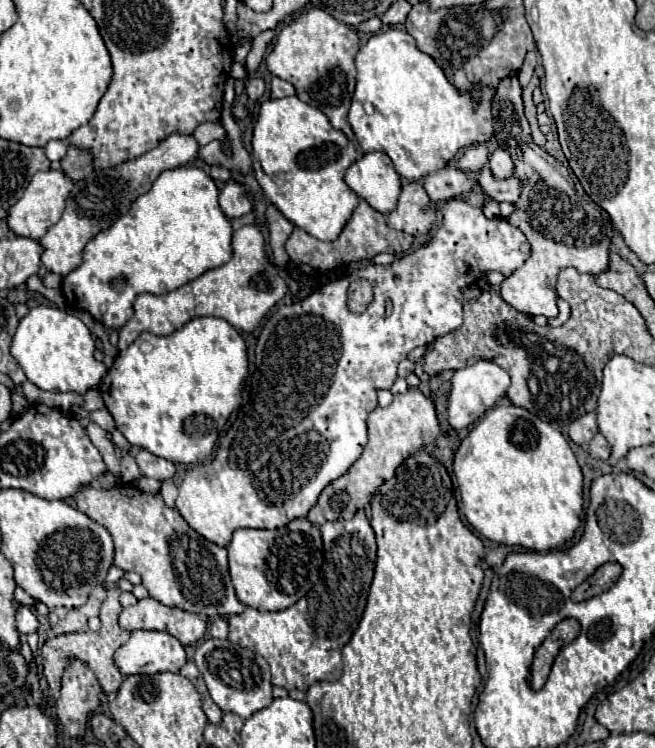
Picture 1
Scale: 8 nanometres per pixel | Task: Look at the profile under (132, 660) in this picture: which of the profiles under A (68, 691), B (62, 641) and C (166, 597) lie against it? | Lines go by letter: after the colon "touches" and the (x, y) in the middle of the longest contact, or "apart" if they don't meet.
A: apart
B: touches (114, 653)
C: apart

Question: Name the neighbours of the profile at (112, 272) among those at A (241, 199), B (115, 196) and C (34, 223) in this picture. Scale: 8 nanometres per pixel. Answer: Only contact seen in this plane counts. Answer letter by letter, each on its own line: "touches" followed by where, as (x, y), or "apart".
A: touches (220, 206)
B: touches (121, 215)
C: apart

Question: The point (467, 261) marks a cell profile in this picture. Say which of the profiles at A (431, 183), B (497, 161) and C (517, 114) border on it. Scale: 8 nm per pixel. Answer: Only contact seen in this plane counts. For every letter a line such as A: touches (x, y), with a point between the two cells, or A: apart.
A: touches (449, 199)
B: apart
C: touches (526, 239)

